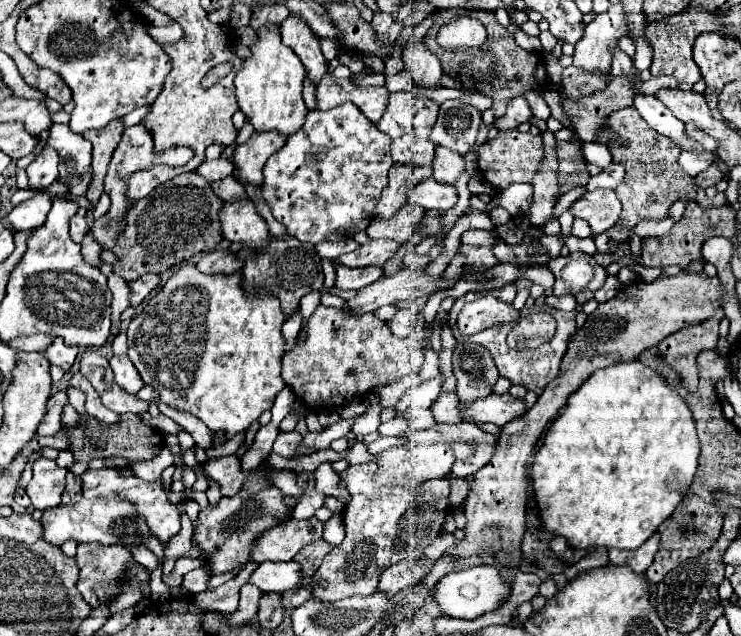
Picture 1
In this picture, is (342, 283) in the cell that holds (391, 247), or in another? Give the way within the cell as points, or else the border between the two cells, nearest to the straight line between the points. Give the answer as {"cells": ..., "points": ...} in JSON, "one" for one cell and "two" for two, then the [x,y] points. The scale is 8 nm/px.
{"cells":"two","points":[[334,264],[341,264],[346,266],[346,268],[368,268],[368,266],[382,267]]}

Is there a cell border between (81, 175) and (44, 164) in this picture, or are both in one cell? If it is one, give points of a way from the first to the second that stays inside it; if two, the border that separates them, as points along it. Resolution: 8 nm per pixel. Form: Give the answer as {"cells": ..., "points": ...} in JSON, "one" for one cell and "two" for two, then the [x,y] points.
{"cells":"two","points":[[43,148],[48,147],[54,149],[58,153],[58,180]]}

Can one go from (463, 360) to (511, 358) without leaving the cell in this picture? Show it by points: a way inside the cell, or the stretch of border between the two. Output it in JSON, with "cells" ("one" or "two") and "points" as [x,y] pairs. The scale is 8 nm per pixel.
{"cells":"two","points":[[490,355],[493,356],[494,364],[497,366],[500,376]]}

